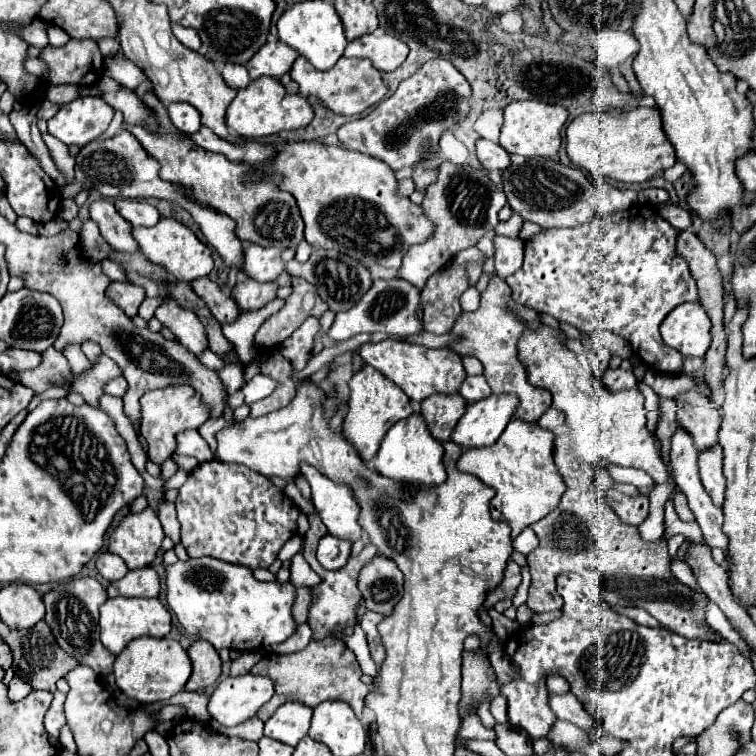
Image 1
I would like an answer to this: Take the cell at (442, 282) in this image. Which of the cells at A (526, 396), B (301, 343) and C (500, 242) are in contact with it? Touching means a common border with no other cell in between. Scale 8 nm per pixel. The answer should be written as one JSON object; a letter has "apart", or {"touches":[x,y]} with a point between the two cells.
{"A":{"touches":[455,322]},"B":"apart","C":"apart"}

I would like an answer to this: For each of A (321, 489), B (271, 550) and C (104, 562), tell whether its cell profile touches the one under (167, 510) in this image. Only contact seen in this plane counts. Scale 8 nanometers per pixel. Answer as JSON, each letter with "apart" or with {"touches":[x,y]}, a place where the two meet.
{"A":"apart","B":{"touches":[178,520]},"C":"apart"}

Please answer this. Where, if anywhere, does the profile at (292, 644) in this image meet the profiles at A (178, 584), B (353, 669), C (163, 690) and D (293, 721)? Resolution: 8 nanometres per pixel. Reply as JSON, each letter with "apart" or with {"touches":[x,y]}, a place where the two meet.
{"A":{"touches":[284,641]},"B":{"touches":[290,652]},"C":"apart","D":"apart"}

